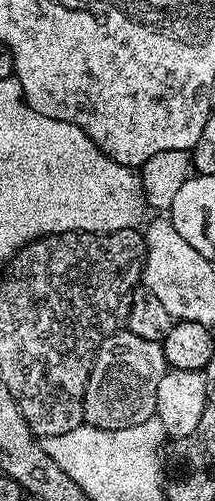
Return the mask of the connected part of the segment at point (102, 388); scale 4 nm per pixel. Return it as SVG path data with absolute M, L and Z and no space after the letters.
M127 329L105 337L97 349L85 387L83 422L98 430L116 431L136 427L154 417L156 392L168 368L161 342L143 339Z

